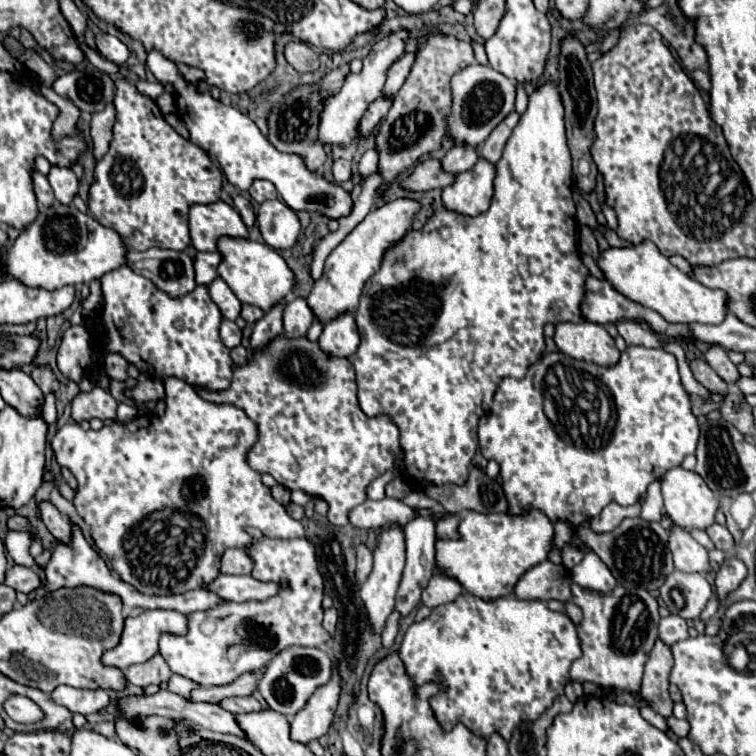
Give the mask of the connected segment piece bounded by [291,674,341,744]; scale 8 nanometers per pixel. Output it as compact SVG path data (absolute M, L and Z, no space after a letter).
M333 674L333 678L309 698L305 708L293 716L291 740L309 744L311 740L319 740L321 736L325 736L337 710L339 692L341 692L341 682L339 676Z

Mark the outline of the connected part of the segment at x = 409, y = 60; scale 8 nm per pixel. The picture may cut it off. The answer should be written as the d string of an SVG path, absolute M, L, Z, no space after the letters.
M407 52L403 54L391 68L389 68L389 74L387 74L387 82L383 86L383 96L387 98L395 98L397 92L401 90L401 84L405 84L405 76L409 76L411 68L413 68L413 56L417 56L417 52Z

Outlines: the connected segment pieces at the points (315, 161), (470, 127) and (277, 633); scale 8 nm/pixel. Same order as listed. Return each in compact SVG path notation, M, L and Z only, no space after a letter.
M343 64L343 66L335 68L333 72L329 72L327 76L323 76L319 88L307 86L307 84L293 88L291 92L287 92L283 96L283 100L279 104L273 104L273 108L267 116L267 126L269 126L267 140L279 152L291 152L291 154L303 156L307 162L307 168L313 172L317 172L327 158L325 146L317 140L317 128L319 128L319 120L321 120L321 100L325 100L325 96L331 96L333 92L337 92L337 88L341 88L341 84L345 82L347 74L349 74L349 66Z
M471 64L451 78L453 108L449 112L449 138L455 144L481 146L491 130L515 108L515 82L495 72L491 66Z
M247 530L253 538L255 544L247 550L249 556L253 558L253 576L257 580L281 580L285 578L289 582L287 590L281 590L277 596L265 600L265 602L245 602L245 604L221 604L205 612L195 612L189 616L189 632L185 636L173 636L173 634L163 634L159 640L159 654L165 658L169 664L171 672L185 676L199 686L225 686L237 680L245 672L255 672L263 670L267 662L285 650L287 646L321 646L325 644L331 636L323 630L321 620L323 620L323 610L321 610L321 600L323 600L323 576L317 568L315 562L315 548L307 538L297 538L297 540L271 540L261 536L257 530Z

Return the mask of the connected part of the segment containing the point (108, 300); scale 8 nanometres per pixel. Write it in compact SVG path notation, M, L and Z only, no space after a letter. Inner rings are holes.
M121 266L101 278L101 290L103 306L99 324L77 324L63 334L57 350L57 368L65 378L79 384L89 376L89 366L97 366L97 352L117 352L141 374L149 374L161 382L173 376L185 380L193 388L229 388L233 362L229 348L225 348L219 338L223 316L209 298L207 286L199 284L193 292L171 298L145 276L133 272L129 266ZM175 322L181 322L181 330L173 326Z

